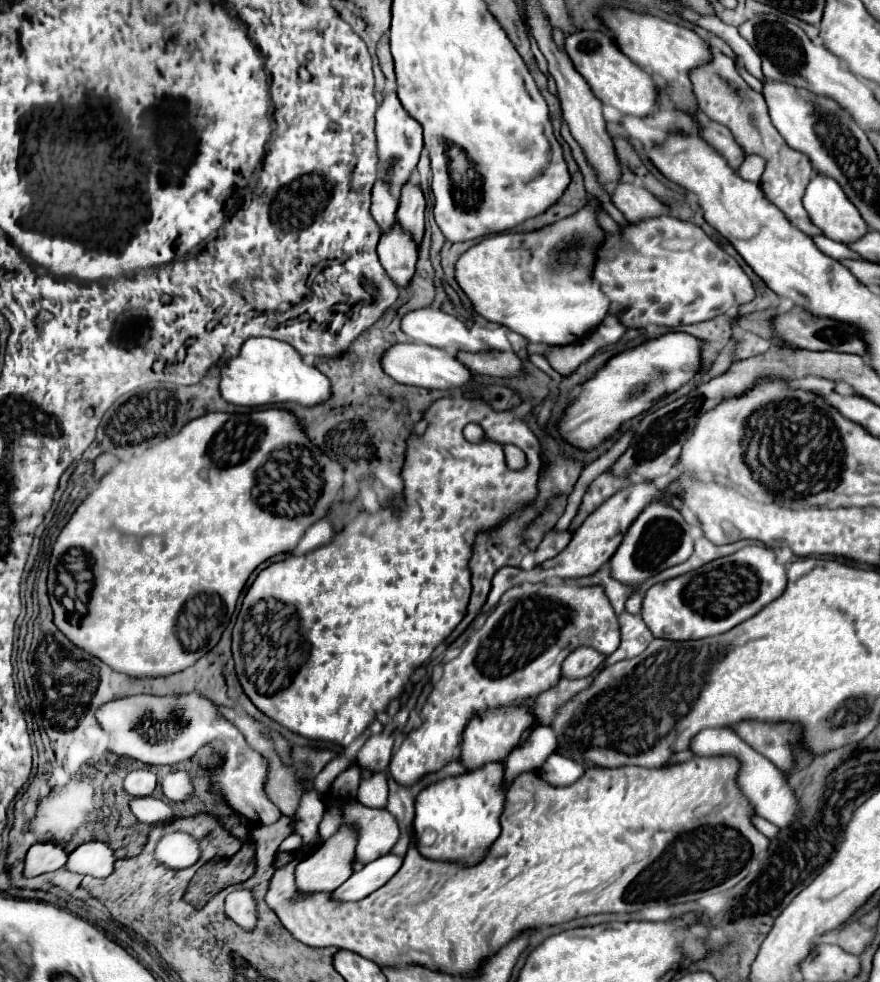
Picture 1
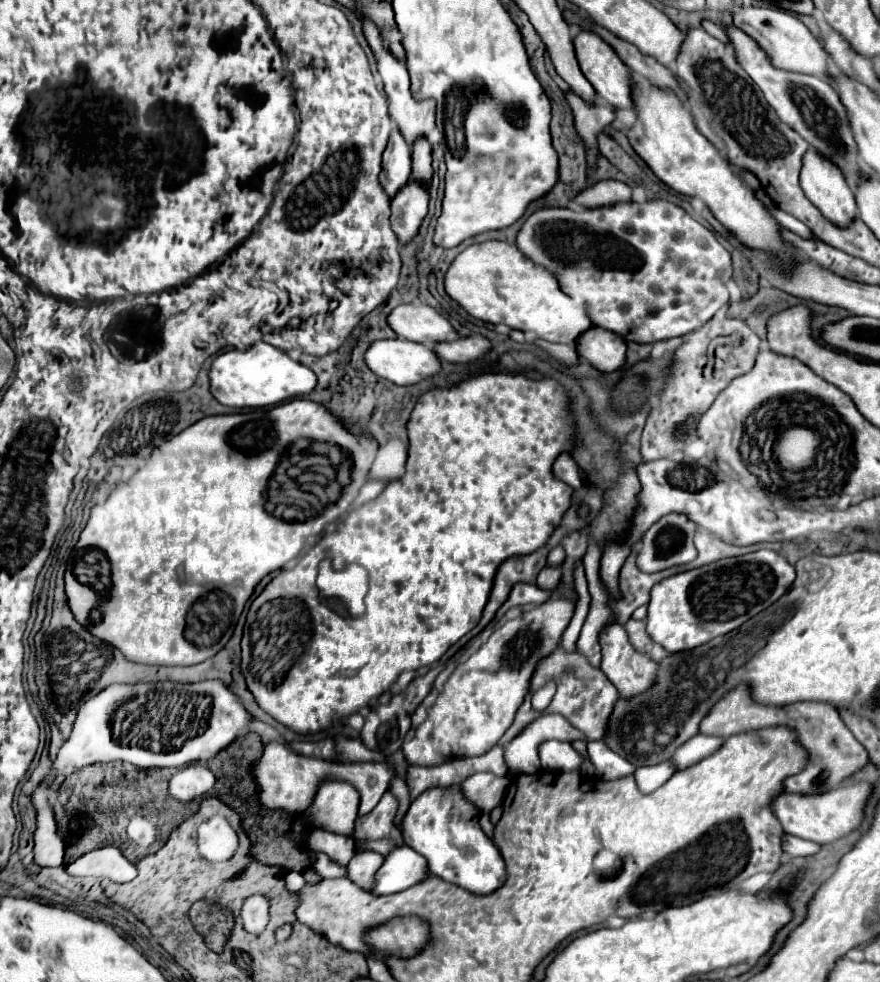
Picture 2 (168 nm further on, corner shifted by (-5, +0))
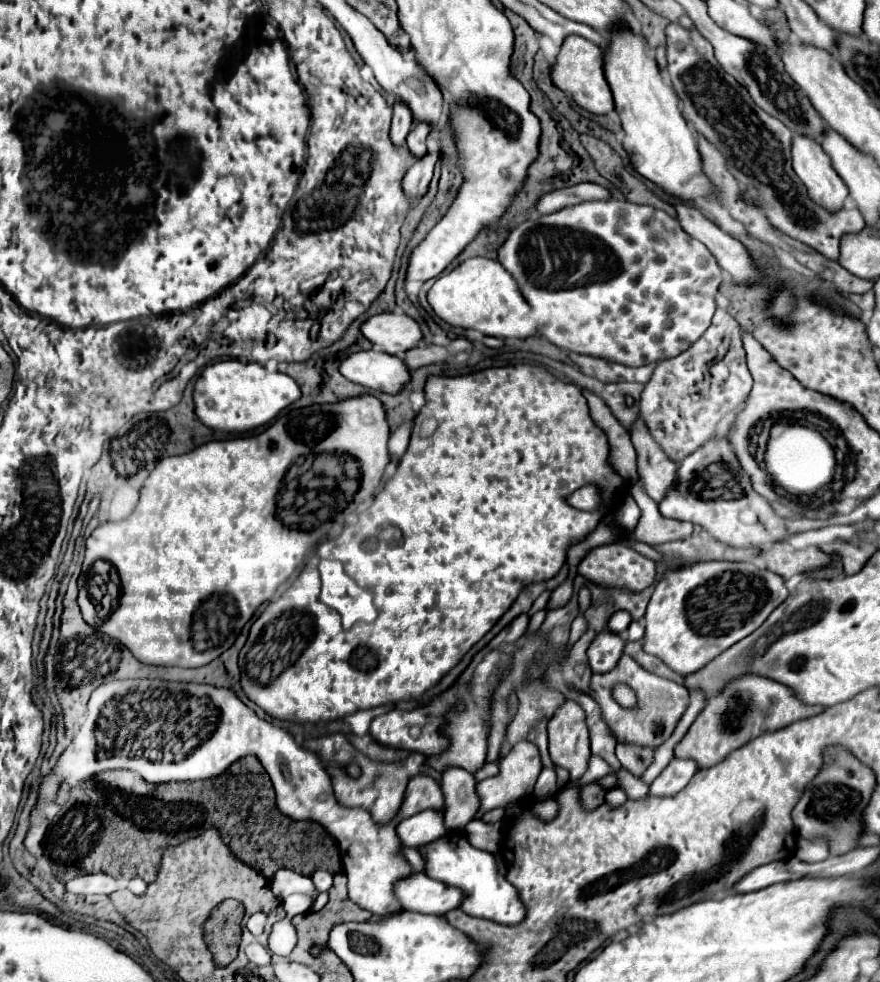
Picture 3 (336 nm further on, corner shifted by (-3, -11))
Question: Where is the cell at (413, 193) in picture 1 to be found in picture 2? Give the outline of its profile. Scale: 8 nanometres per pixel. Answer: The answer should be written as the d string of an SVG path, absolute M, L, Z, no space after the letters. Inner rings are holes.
M425 138L417 140L415 148L413 148L413 172L411 172L411 180L421 184L421 186L429 186L431 184L431 174L433 174L433 168L431 168L431 146Z

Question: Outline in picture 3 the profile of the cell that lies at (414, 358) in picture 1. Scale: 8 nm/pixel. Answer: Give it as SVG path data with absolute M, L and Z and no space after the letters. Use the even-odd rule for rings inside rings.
M373 349L345 357L339 365L339 373L353 383L383 393L399 393L411 379L407 365L399 357Z

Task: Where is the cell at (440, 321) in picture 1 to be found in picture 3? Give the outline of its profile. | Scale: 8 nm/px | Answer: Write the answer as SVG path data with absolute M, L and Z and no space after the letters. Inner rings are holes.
M403 311L379 313L371 315L361 323L361 333L367 341L371 341L372 349L403 357L405 351L423 343L423 333L415 319L405 315Z

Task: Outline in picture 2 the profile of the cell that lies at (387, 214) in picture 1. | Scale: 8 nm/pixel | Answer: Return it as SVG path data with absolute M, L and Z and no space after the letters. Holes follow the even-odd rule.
M395 128L391 132L389 144L383 152L381 168L383 168L381 174L379 174L381 188L389 194L389 198L395 198L397 192L411 178L411 150L405 144L403 136L399 136L399 132Z

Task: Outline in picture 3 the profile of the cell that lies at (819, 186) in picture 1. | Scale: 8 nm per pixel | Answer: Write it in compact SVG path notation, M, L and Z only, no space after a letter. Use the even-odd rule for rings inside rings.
M795 135L791 141L793 169L805 183L809 197L823 205L827 211L837 211L843 207L849 191L841 177L835 173L829 155L823 147L805 135Z

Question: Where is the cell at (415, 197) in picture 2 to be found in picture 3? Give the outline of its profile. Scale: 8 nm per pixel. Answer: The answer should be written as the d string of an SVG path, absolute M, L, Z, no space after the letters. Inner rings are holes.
M433 151L413 161L413 165L407 169L407 175L403 179L403 189L407 191L407 195L415 199L421 199L425 195L429 181L433 177L433 167L439 161L439 157L441 157L441 151Z

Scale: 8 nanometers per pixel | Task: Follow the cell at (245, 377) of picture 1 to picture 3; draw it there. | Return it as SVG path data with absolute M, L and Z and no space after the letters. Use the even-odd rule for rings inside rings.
M237 359L207 365L195 381L193 389L197 419L205 427L223 433L245 433L267 425L281 409L297 401L299 395L299 385L289 375L279 371L269 373L259 363L241 363Z

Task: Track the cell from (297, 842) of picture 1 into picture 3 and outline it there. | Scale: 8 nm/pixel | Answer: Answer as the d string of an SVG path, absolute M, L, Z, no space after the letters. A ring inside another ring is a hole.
M417 873L413 879L403 879L403 883L395 887L395 895L405 911L423 915L445 915L457 909L463 901L463 891L459 887L439 883L425 873Z

